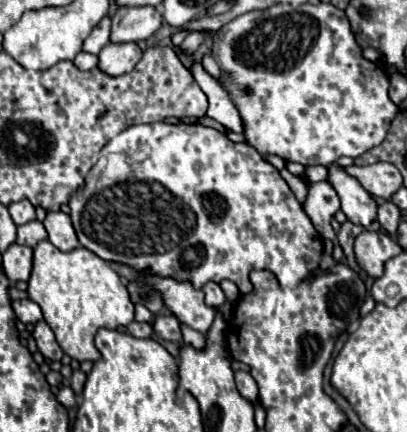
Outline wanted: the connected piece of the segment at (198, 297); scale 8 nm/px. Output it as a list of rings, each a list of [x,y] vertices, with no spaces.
[[[110,263],[110,265],[114,267],[114,271],[118,271],[128,281],[142,277],[152,287],[156,287],[164,295],[164,301],[168,303],[168,309],[182,323],[190,325],[192,329],[196,329],[200,333],[206,333],[212,327],[212,323],[216,319],[216,309],[208,307],[204,303],[204,291],[202,289],[194,289],[190,283],[178,283],[174,279],[160,279],[160,277],[150,277],[150,275],[138,275],[130,267],[124,267],[124,265],[118,265],[118,263]]]

